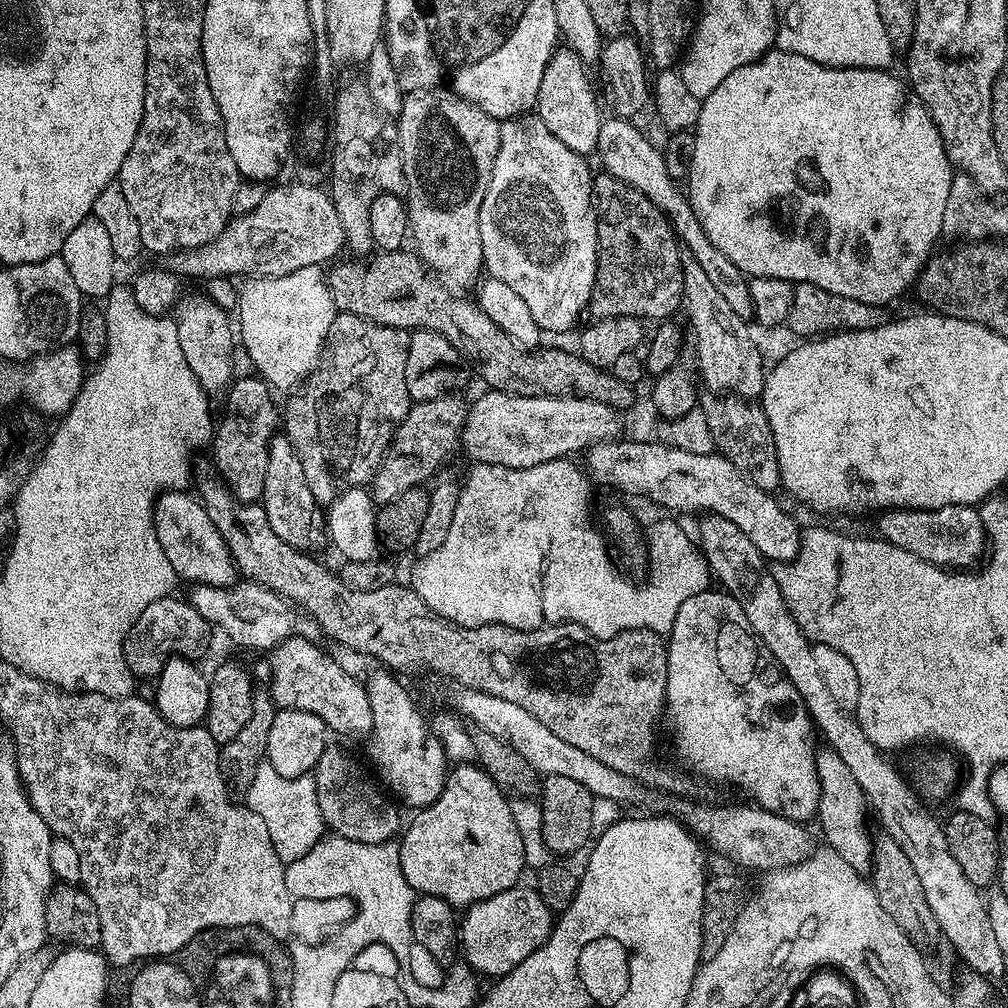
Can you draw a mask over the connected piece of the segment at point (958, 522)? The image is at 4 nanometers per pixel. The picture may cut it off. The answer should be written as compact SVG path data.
M951 504L941 508L892 508L877 522L879 539L888 540L926 562L949 570L968 570L986 552L986 533L981 513L970 504Z

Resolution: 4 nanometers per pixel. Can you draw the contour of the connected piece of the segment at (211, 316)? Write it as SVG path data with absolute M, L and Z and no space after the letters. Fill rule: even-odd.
M209 298L192 300L180 316L175 317L178 330L178 346L182 346L182 358L186 358L186 366L198 378L198 382L209 394L223 393L234 379L232 373L232 336L234 340L234 324L229 313L224 311Z

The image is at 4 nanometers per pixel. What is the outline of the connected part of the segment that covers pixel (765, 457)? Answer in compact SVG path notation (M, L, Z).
M708 398L702 407L706 422L710 422L710 434L714 434L716 452L725 456L749 484L758 486L764 492L775 493L781 487L778 454L774 446L774 434L763 407L734 398Z

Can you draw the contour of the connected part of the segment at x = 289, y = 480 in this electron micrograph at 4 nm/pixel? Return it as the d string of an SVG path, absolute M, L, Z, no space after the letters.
M283 434L273 436L270 444L270 459L266 465L266 486L262 503L266 510L266 518L270 522L270 530L282 538L291 548L297 548L300 552L309 554L319 553L319 548L326 544L323 535L316 536L316 519L321 519L322 508L316 496L312 493L312 487L306 482L306 474L302 474L302 462L298 462L298 454L294 454L294 446L290 446L288 437Z

